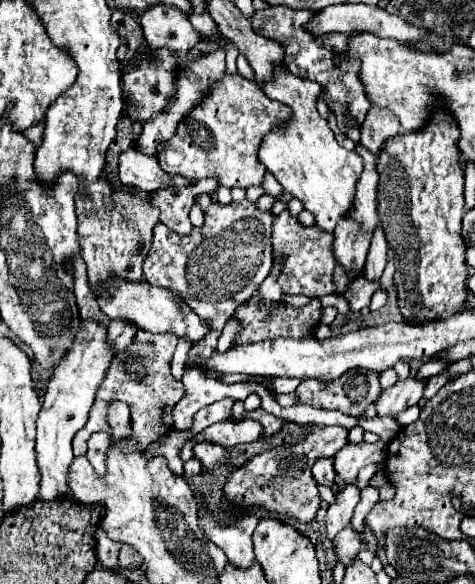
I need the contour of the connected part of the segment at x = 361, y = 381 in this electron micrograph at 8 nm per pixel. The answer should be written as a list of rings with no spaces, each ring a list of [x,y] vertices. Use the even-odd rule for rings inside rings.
[[[354,369],[354,371],[346,371],[334,383],[314,383],[314,379],[302,381],[298,385],[298,389],[296,389],[296,395],[298,395],[298,403],[300,405],[314,403],[312,407],[336,409],[336,411],[342,411],[344,415],[358,417],[358,415],[362,415],[368,409],[368,405],[372,405],[382,395],[382,389],[380,389],[380,383],[378,383],[378,373]]]

